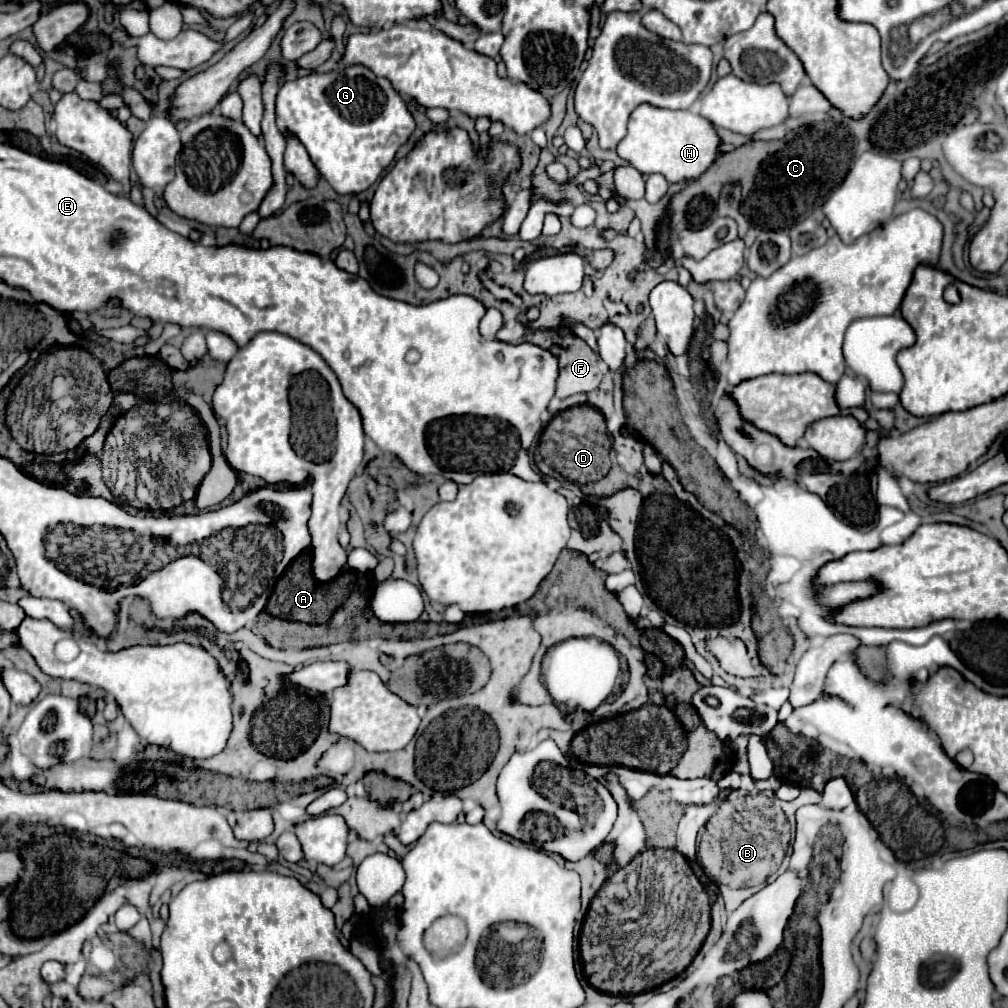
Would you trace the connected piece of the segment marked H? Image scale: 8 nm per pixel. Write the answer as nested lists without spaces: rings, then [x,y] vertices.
[[[641,103],[629,115],[627,135],[617,143],[615,153],[643,175],[661,173],[669,183],[681,183],[697,179],[709,169],[717,159],[719,143],[721,139],[717,137],[713,123],[705,121],[705,117],[691,111],[673,111]]]

